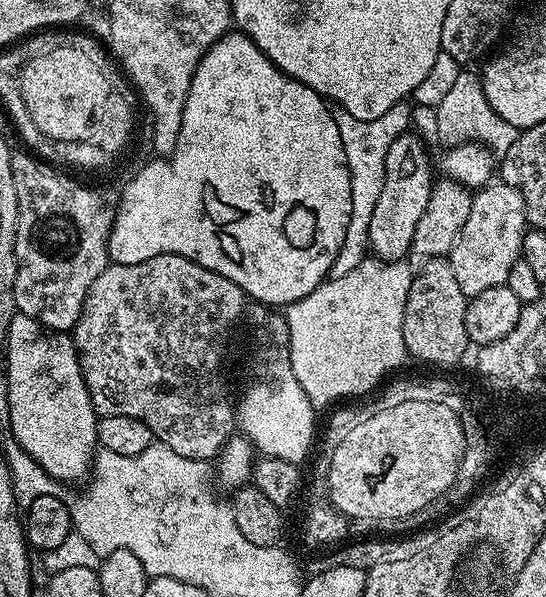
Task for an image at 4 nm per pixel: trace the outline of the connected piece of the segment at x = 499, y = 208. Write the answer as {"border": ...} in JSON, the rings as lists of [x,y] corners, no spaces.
{"border":[[[490,182],[484,188],[473,192],[471,214],[459,230],[459,238],[447,257],[451,270],[459,282],[466,298],[483,294],[491,286],[507,284],[511,266],[521,259],[521,247],[527,231],[523,194],[515,186],[504,182]]]}

